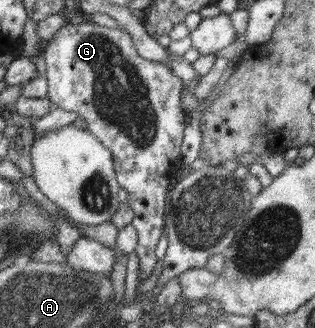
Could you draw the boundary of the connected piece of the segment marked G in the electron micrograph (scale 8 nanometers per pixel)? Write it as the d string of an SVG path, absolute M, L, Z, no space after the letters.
M91 20L81 24L68 22L53 35L53 38L51 38L45 46L42 47L41 52L43 53L43 58L45 58L45 64L47 65L45 80L48 85L47 98L49 98L49 101L51 101L55 108L73 112L73 114L77 114L77 118L79 117L85 120L85 122L87 122L87 131L90 134L93 134L93 137L97 138L99 143L105 146L105 148L111 152L111 155L113 155L113 164L118 185L127 190L129 196L128 206L134 213L132 225L136 228L138 234L138 243L134 250L137 253L137 258L139 258L138 276L139 279L147 279L152 274L155 264L157 264L158 261L157 257L155 257L155 247L157 246L161 234L163 234L165 212L167 210L167 202L169 201L167 185L175 179L177 172L182 166L180 149L184 139L184 131L188 121L188 115L185 114L185 111L181 108L180 100L181 92L184 90L185 85L181 81L181 78L177 78L168 66L143 58L136 51L132 38L123 29L100 26L97 23L91 22Z

